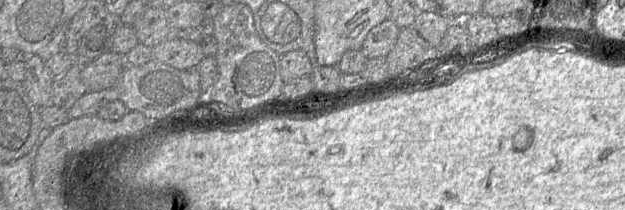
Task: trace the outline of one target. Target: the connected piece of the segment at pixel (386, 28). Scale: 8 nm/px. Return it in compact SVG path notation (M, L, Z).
M386 19L367 34L361 51L367 58L385 58L395 44L400 28Z

